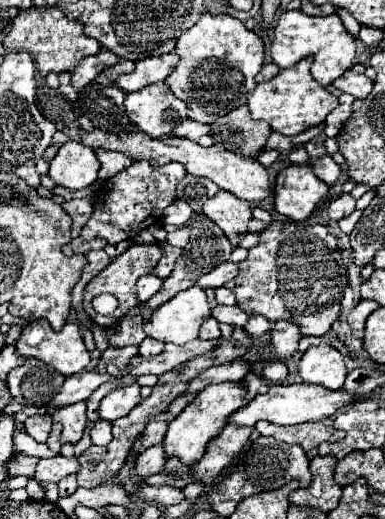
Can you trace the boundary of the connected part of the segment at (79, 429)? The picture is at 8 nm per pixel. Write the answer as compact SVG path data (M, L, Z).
M75 402L71 406L63 406L59 410L55 410L51 414L53 422L59 422L63 426L63 432L61 432L61 442L79 442L81 436L83 436L83 430L85 430L85 402Z

